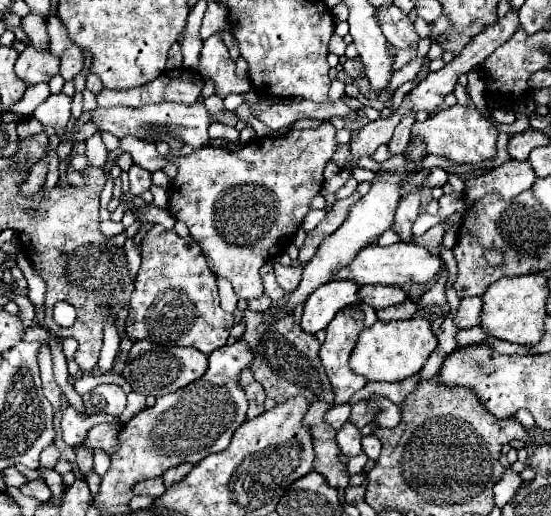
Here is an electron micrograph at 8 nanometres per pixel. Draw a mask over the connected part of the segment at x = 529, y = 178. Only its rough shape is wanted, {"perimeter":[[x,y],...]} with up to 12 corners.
{"perimeter":[[507,161],[465,181],[465,205],[495,191],[511,203],[531,189],[529,161]]}

